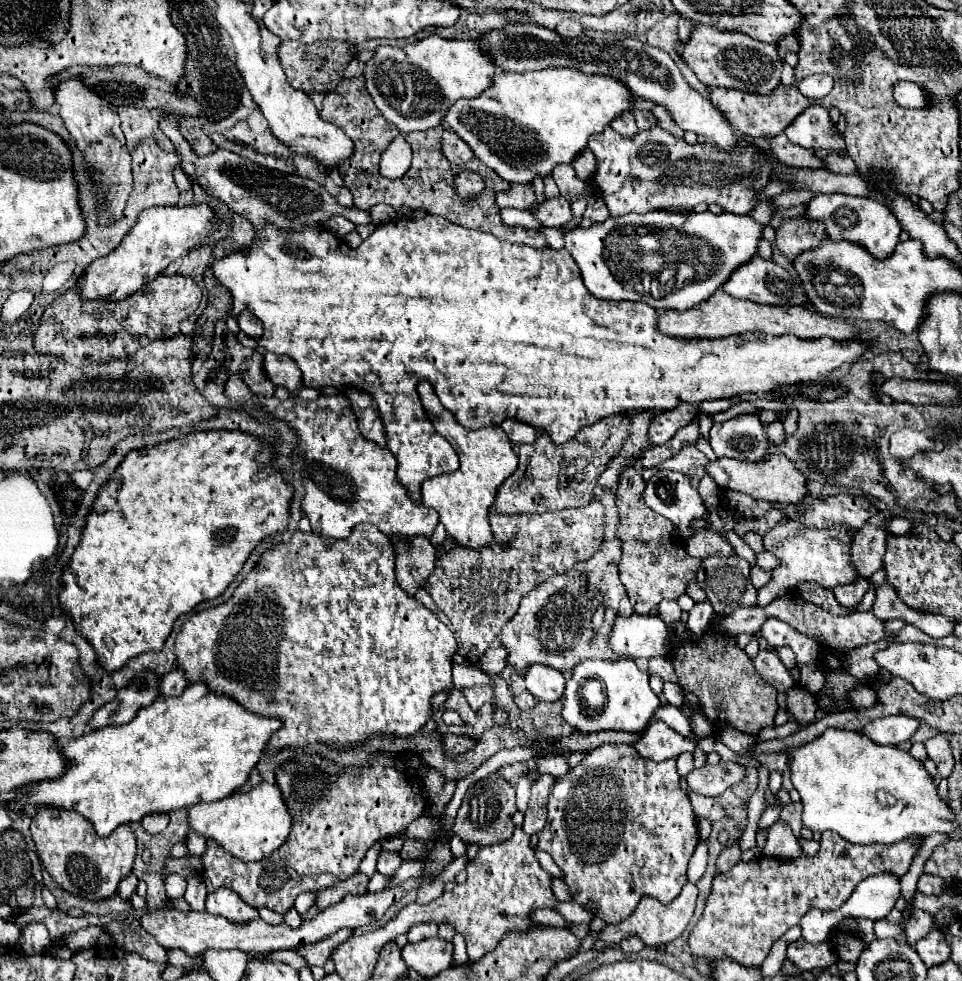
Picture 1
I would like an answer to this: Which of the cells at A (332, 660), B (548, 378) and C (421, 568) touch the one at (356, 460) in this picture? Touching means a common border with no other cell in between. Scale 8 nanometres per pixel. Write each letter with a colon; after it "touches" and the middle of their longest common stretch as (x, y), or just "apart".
A: touches (351, 531)
B: touches (398, 479)
C: touches (418, 536)

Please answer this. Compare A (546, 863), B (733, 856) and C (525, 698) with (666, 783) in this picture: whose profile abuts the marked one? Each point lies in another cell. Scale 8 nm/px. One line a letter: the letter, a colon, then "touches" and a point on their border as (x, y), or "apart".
A: touches (553, 861)
B: apart
C: apart

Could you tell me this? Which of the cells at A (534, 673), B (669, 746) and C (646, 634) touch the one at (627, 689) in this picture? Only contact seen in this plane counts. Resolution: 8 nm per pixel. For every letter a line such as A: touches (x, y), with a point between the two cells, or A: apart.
A: touches (563, 691)
B: touches (648, 725)
C: touches (630, 658)

